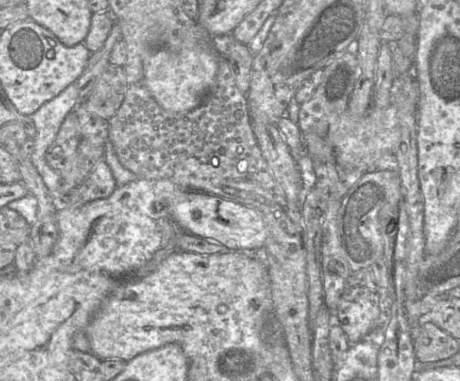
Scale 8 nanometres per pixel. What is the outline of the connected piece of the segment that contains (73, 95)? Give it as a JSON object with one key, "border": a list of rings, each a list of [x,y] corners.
{"border":[[[75,83],[66,87],[58,96],[44,103],[30,119],[36,128],[31,161],[42,177],[47,189],[57,196],[61,183],[60,175],[45,159],[46,150],[55,140],[66,115],[78,105],[78,89]]]}

